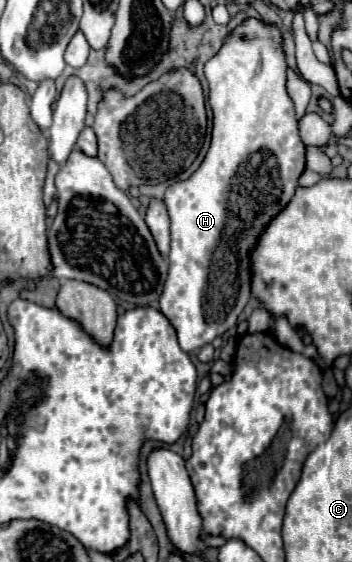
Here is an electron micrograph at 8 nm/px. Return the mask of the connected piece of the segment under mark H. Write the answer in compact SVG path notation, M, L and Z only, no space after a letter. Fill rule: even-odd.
M247 19L237 27L225 39L219 55L205 65L209 105L213 109L211 147L201 167L189 179L169 185L163 199L171 217L171 251L169 275L159 305L187 353L211 343L237 323L251 297L251 253L267 225L287 207L299 187L297 181L305 169L305 145L299 137L293 101L285 91L285 71L279 31L257 19Z

